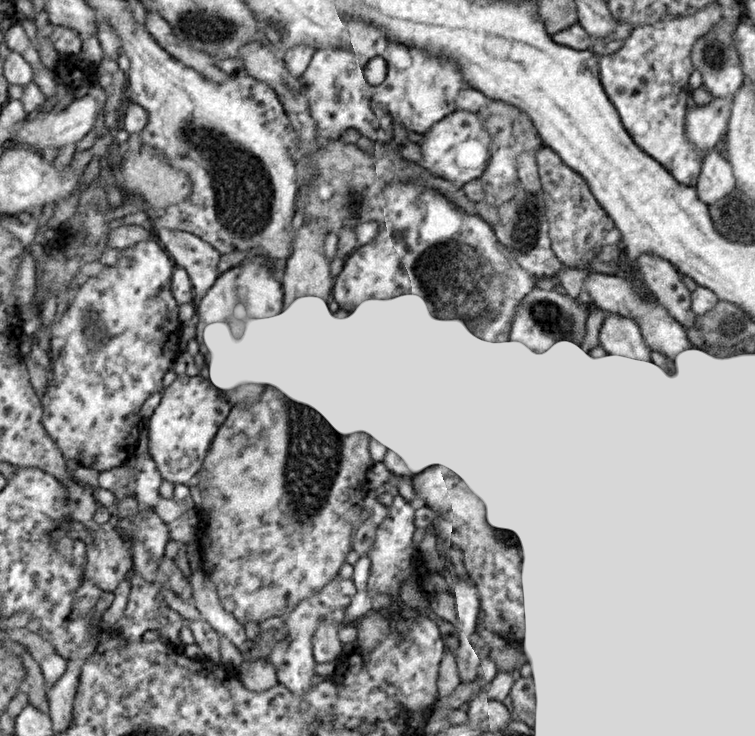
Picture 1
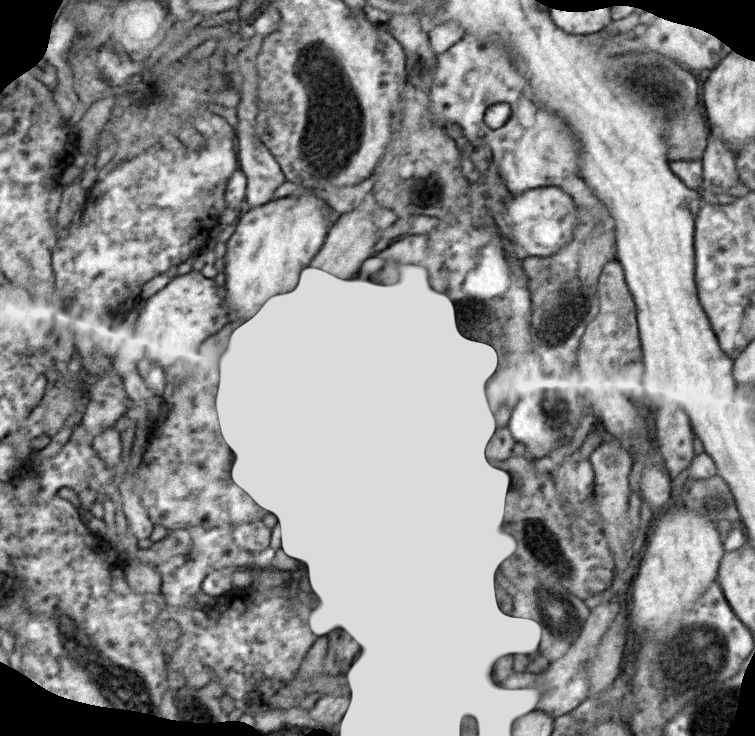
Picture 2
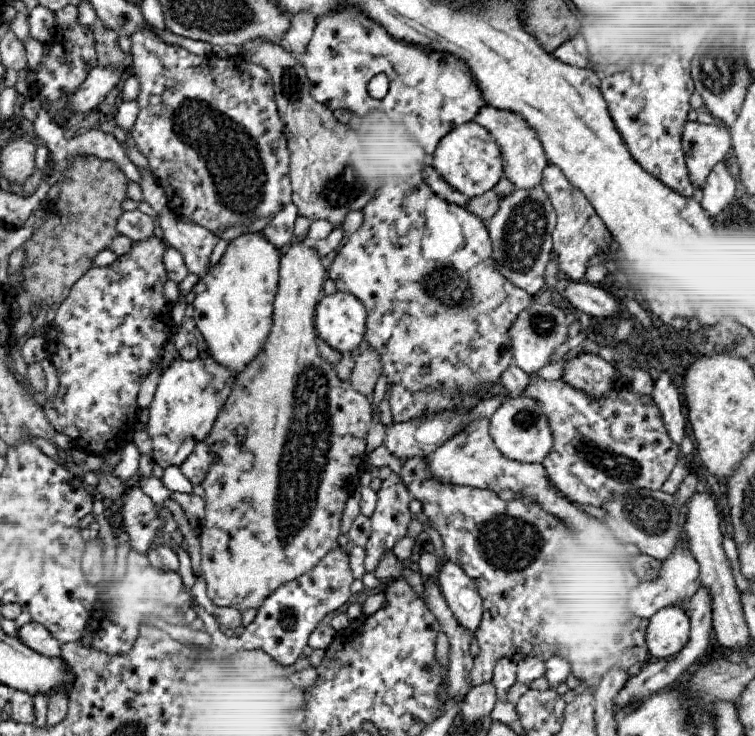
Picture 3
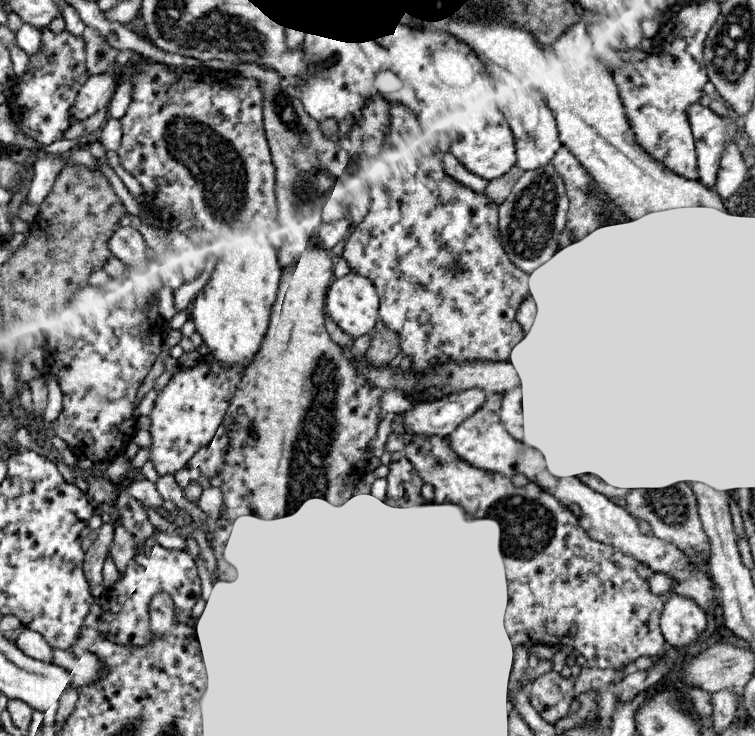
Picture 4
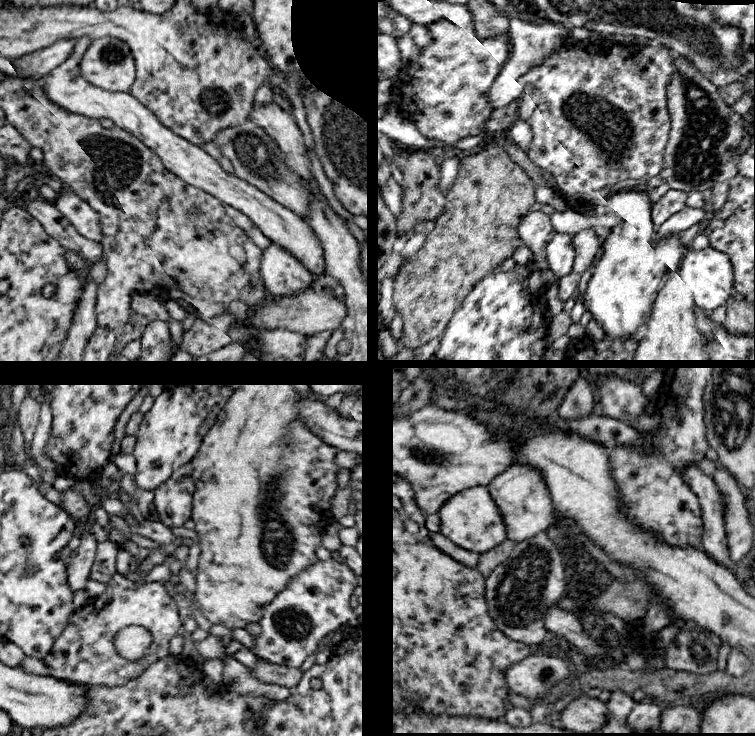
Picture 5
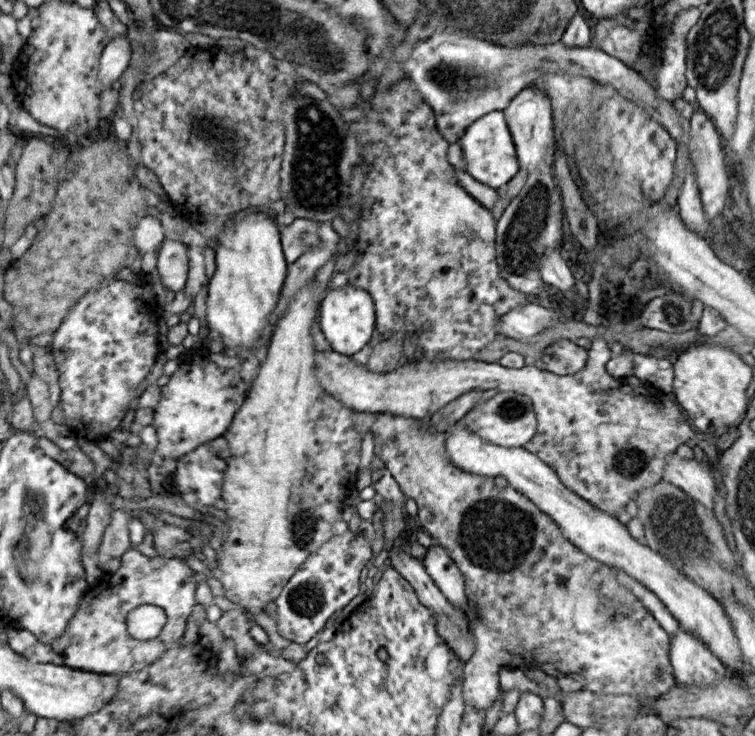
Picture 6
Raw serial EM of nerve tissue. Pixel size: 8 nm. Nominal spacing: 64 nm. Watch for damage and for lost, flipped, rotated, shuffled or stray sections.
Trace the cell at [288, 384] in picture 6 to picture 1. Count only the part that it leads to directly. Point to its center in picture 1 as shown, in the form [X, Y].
[282, 492]

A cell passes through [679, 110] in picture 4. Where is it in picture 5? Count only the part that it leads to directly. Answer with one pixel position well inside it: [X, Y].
[653, 495]

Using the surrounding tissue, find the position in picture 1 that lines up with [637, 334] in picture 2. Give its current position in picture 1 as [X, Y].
[598, 204]

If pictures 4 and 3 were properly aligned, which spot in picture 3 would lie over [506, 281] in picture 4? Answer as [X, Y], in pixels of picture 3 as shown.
[494, 297]

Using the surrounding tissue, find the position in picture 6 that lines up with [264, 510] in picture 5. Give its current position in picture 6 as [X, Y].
[297, 491]

